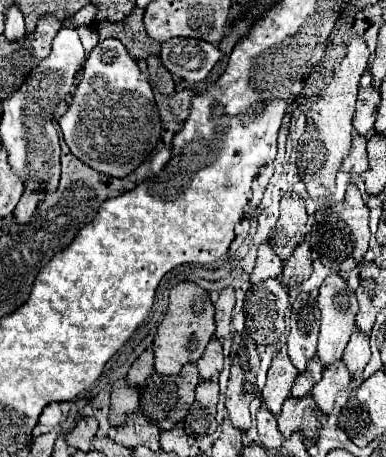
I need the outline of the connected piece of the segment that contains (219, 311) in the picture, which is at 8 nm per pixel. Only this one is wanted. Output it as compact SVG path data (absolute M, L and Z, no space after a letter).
M225 288L219 294L219 300L215 304L215 322L217 322L217 330L215 330L215 338L219 342L231 338L231 312L235 306L235 294L233 288Z

